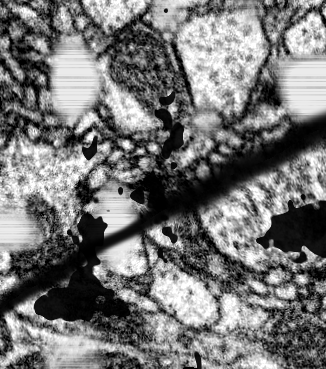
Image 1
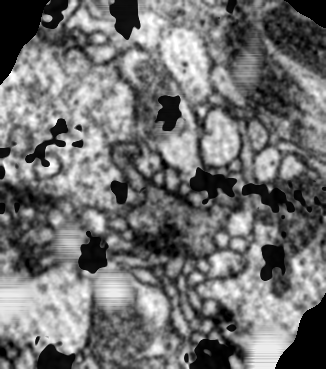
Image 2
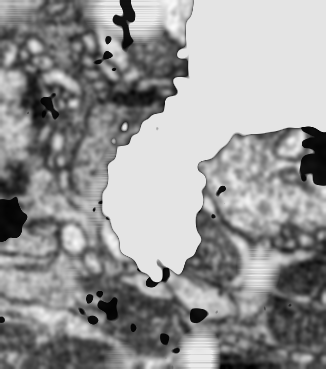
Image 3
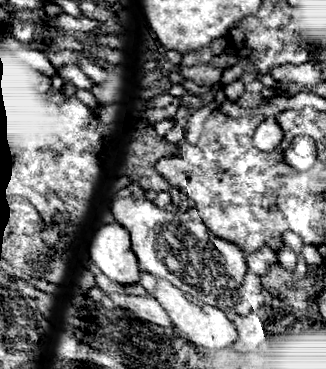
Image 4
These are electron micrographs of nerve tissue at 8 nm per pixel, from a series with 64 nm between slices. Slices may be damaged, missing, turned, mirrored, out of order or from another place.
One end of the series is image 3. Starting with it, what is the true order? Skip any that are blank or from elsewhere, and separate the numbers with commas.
3, 4, 2, 1

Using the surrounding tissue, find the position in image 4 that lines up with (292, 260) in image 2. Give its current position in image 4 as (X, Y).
(57, 184)

